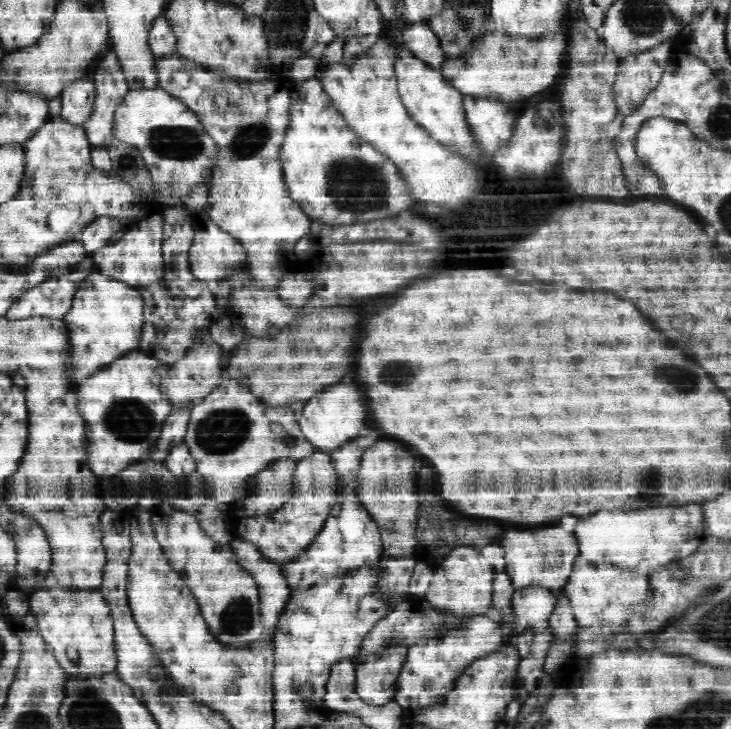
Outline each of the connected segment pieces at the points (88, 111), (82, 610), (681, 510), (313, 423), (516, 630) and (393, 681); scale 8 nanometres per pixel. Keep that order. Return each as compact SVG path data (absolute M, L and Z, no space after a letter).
M89 75L73 80L60 98L60 118L72 125L82 126L93 113L95 82Z
M52 586L46 592L36 592L30 598L30 608L34 608L33 613L37 617L37 625L42 633L44 641L54 650L58 662L62 668L72 674L72 676L98 676L114 672L117 664L114 656L114 630L112 630L112 616L110 610L104 602L104 597L100 591L72 592L66 587Z
M666 504L652 506L652 508L638 508L638 510L598 510L576 524L576 538L580 542L582 552L590 556L590 560L608 560L618 566L626 566L630 570L640 570L642 574L654 572L654 568L666 564L668 560L678 560L688 556L704 540L702 538L702 506L700 504Z
M336 383L312 396L310 404L306 404L298 422L303 435L324 452L332 452L348 444L352 438L362 436L362 432L370 432L370 428L366 428L366 408L362 404L362 394L354 384Z
M524 587L515 589L510 598L510 616L502 617L498 613L501 628L506 628L510 634L515 636L532 629L538 622L549 620L554 610L556 594L550 593L540 587Z
M394 647L389 654L356 661L356 692L364 702L377 707L395 700L408 651L408 647Z

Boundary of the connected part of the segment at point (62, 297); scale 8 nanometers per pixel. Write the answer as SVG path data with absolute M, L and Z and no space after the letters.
M70 274L46 278L18 296L5 316L10 319L31 316L62 319L70 311L75 289L76 279L72 280Z

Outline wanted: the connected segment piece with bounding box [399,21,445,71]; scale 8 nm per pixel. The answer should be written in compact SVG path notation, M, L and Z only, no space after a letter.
M418 21L408 24L399 32L403 46L407 48L414 57L423 60L436 71L445 55L440 48L438 38L425 22Z

